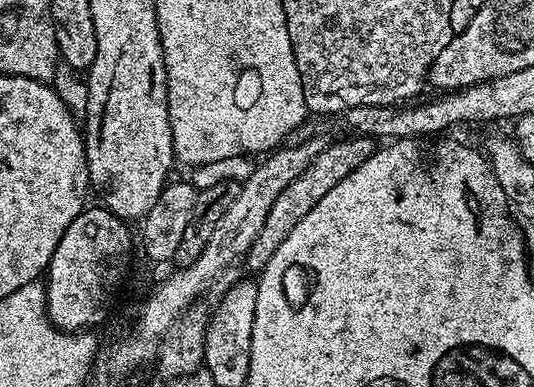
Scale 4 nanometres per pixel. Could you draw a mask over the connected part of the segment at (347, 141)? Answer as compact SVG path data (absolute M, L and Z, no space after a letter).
M368 136L352 137L345 138L342 142L335 142L331 146L324 145L322 150L311 160L310 166L279 194L275 204L271 207L271 212L267 213L262 231L259 232L249 248L247 261L254 272L264 270L265 265L271 260L275 248L279 248L279 244L283 244L283 240L287 240L291 228L295 228L295 224L299 224L299 220L303 220L303 216L307 216L307 212L311 212L311 208L315 208L315 204L319 204L319 200L323 200L323 196L327 196L327 192L331 192L331 188L335 188L335 184L339 184L339 180L343 180L343 176L355 172L355 168L359 168L359 164L363 164L363 160L367 160L373 155L374 139Z

